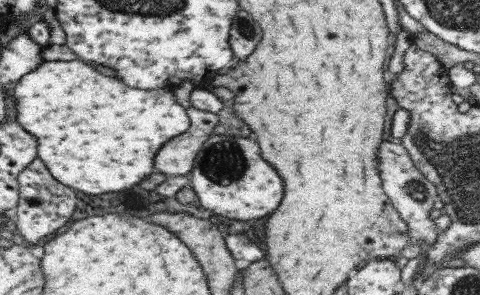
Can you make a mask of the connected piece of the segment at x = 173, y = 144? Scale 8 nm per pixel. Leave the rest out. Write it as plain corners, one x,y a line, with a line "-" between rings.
194,107
185,108
185,111
190,126
158,148
156,158
152,160
156,172
172,177
188,174
200,145
214,133
213,127
218,124
214,113

